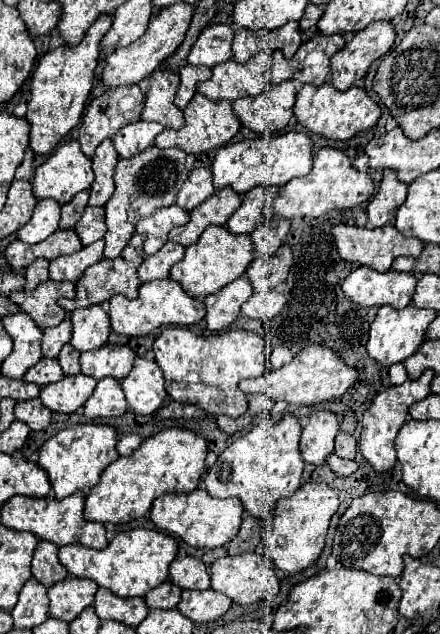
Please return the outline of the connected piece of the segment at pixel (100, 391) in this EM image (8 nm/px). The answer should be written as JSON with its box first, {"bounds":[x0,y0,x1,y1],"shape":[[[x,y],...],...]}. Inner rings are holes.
{"bounds":[83,378,127,420],"shape":[[[113,378],[99,380],[95,392],[91,394],[91,398],[83,406],[83,414],[87,420],[121,416],[125,412],[127,412],[125,394],[121,390],[121,384]]]}

